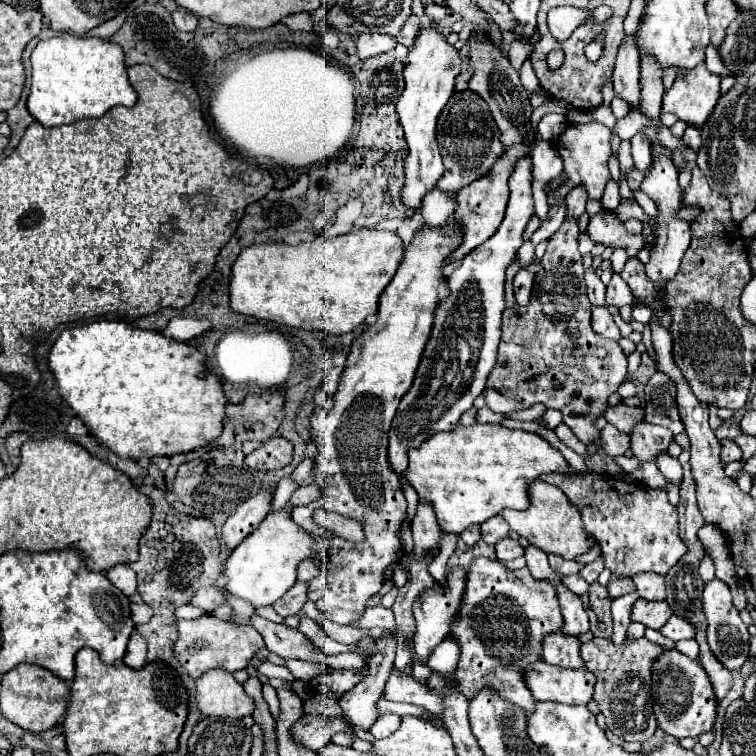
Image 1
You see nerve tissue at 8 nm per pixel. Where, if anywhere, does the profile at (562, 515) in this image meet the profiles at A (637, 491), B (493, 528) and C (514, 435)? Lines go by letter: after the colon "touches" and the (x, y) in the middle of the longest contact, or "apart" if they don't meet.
A: touches (555, 485)
B: touches (506, 521)
C: touches (529, 498)

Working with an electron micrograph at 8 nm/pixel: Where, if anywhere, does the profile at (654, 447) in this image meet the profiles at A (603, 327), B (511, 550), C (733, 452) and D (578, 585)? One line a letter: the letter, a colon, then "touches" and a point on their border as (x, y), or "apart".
A: apart
B: apart
C: apart
D: apart

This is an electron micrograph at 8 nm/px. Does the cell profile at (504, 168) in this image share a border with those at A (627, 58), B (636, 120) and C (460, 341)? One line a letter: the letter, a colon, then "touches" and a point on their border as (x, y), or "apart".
A: apart
B: apart
C: touches (504, 212)

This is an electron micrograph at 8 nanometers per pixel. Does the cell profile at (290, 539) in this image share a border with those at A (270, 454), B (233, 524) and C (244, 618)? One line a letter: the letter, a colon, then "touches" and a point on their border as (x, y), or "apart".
A: apart
B: touches (251, 532)
C: touches (244, 599)

